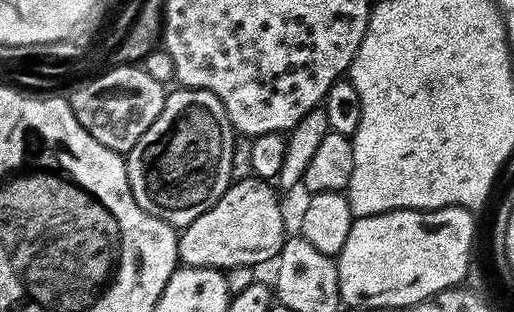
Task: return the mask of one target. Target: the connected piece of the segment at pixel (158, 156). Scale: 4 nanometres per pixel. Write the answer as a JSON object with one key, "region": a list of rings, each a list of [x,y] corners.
{"region":[[[177,87],[165,96],[163,113],[125,160],[131,193],[141,208],[175,229],[187,226],[199,213],[207,213],[231,182],[231,157],[235,132],[219,97],[209,90]]]}

